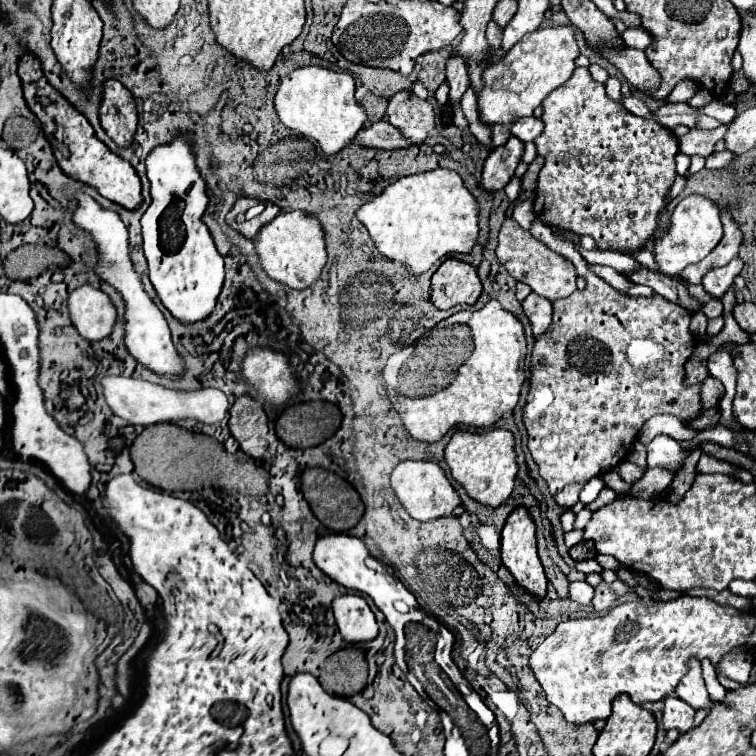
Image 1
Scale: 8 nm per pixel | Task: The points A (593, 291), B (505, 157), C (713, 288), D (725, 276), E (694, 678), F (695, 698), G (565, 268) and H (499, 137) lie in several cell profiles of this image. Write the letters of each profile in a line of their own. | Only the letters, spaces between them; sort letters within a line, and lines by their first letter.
A
B
C D
E F
G
H

